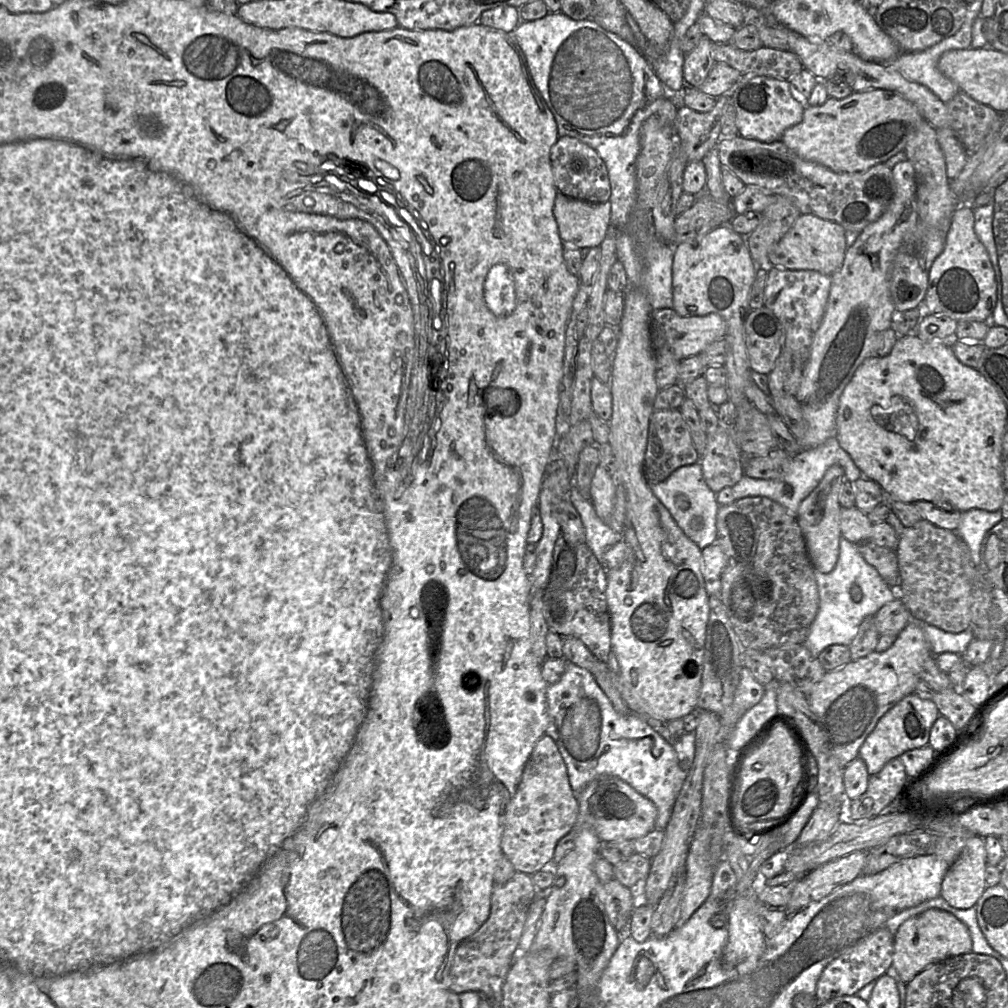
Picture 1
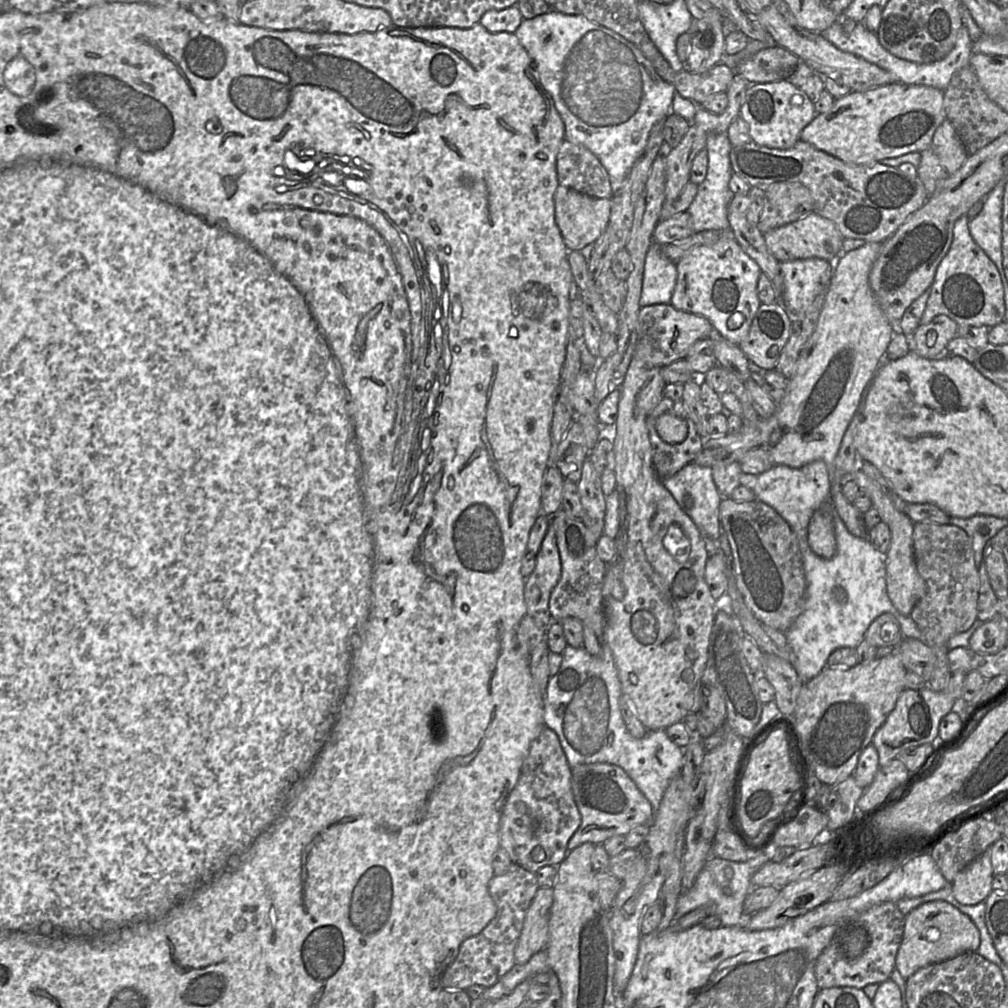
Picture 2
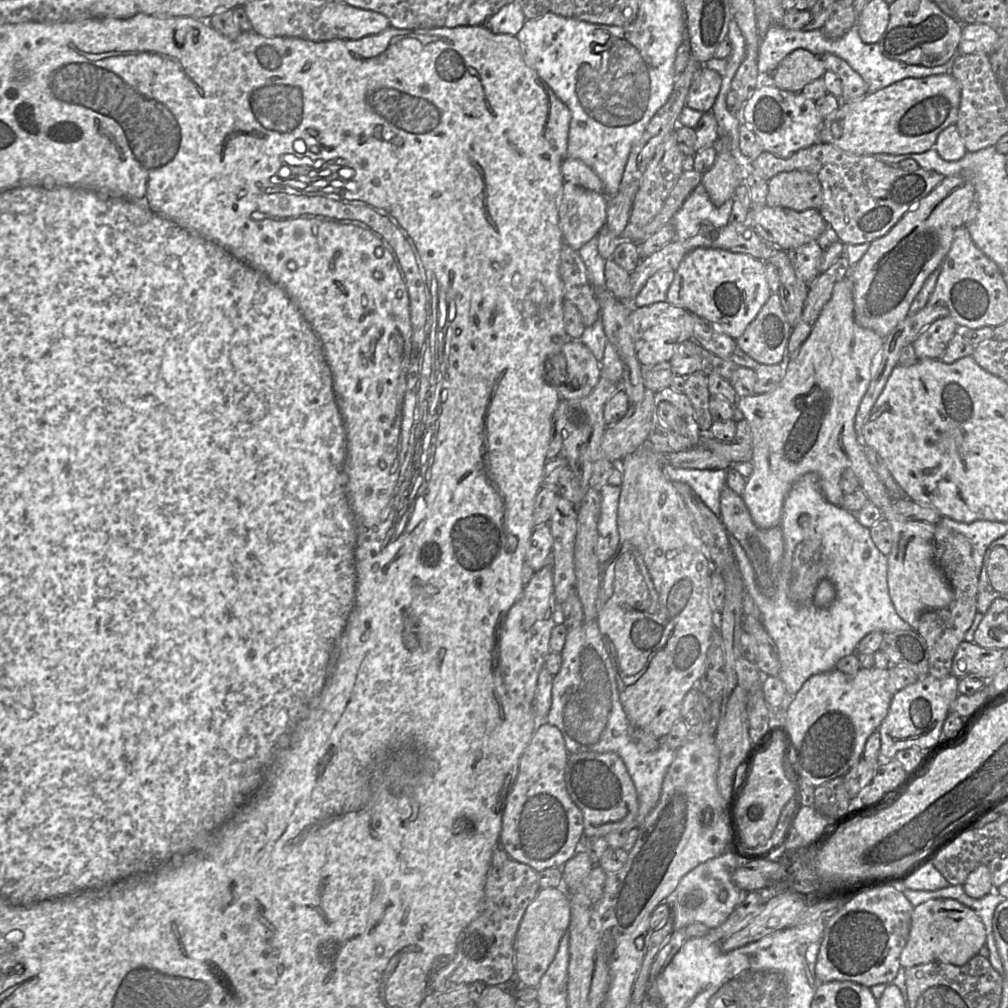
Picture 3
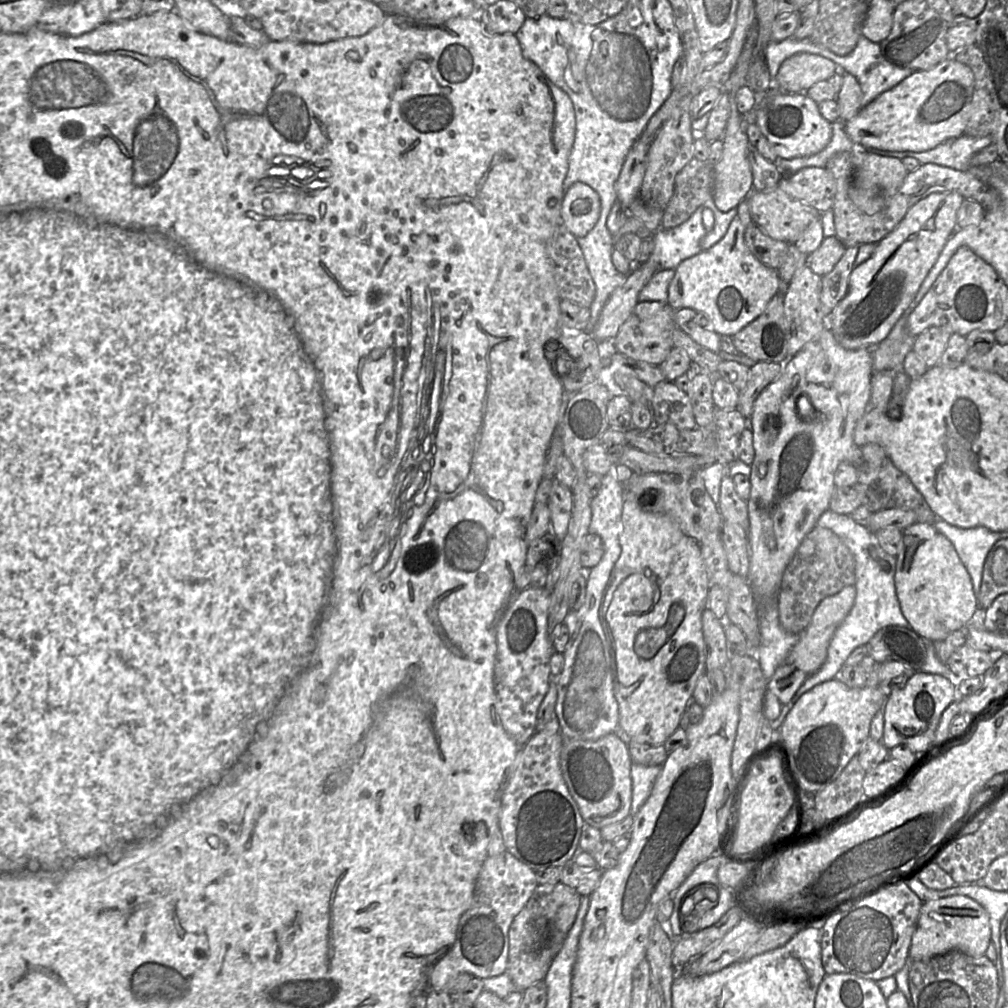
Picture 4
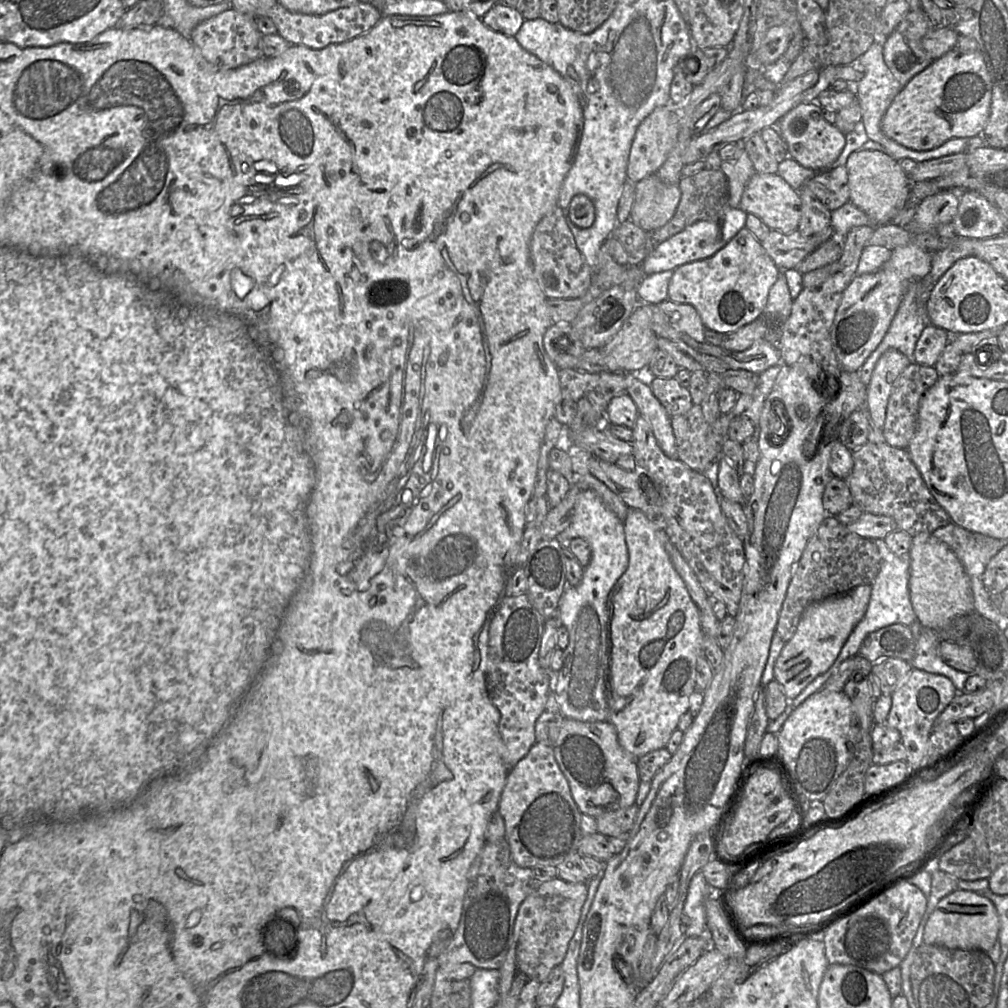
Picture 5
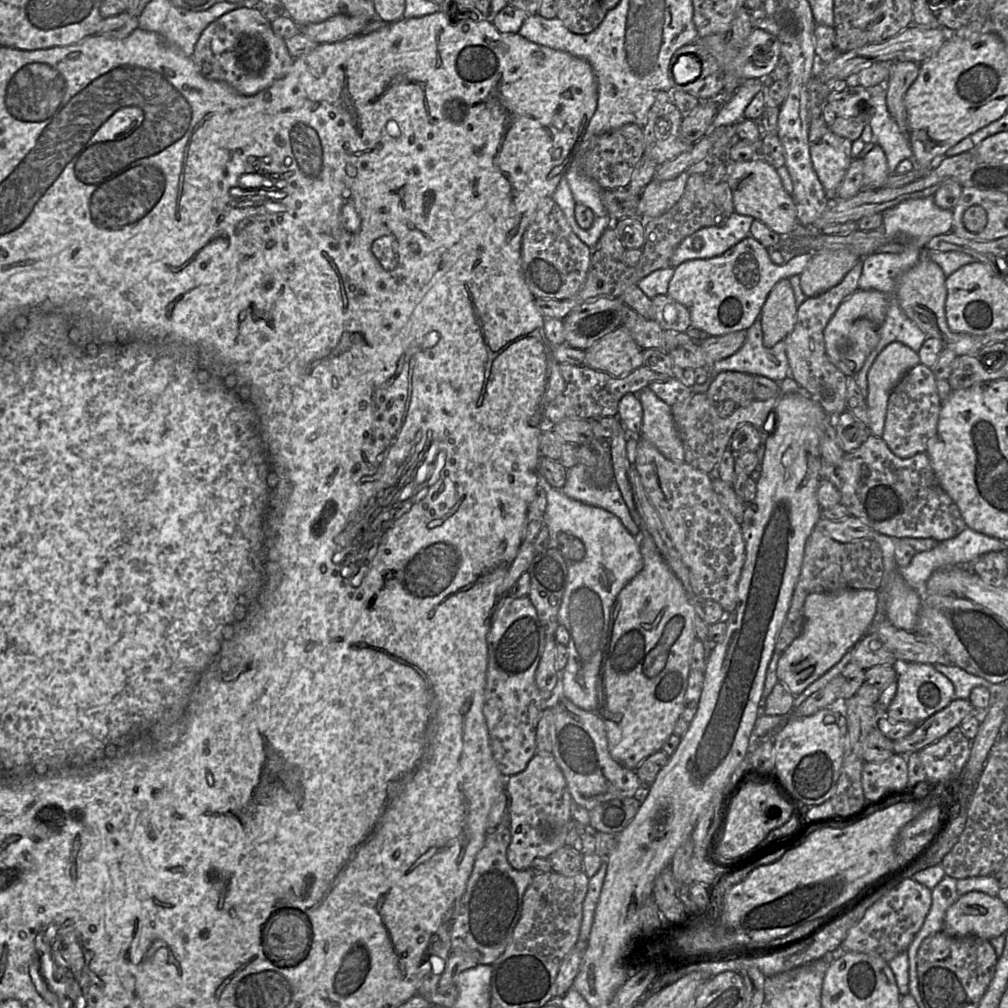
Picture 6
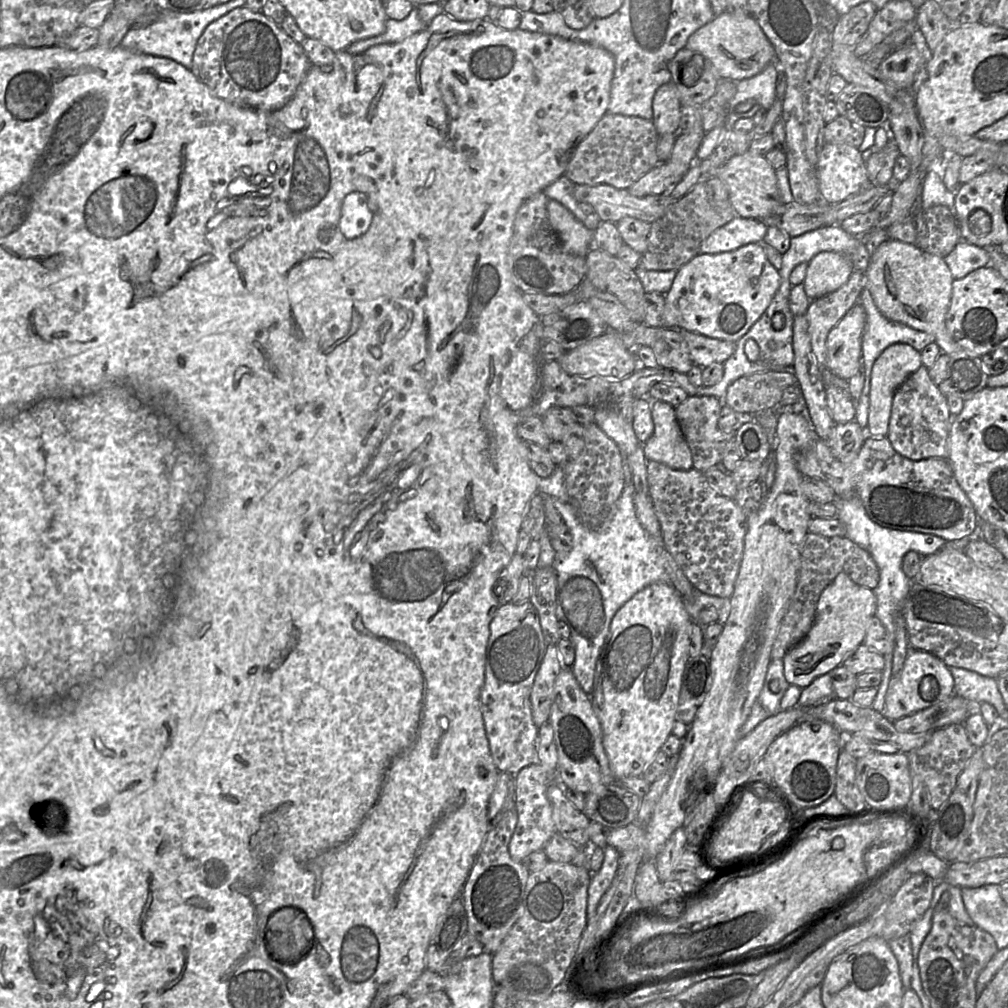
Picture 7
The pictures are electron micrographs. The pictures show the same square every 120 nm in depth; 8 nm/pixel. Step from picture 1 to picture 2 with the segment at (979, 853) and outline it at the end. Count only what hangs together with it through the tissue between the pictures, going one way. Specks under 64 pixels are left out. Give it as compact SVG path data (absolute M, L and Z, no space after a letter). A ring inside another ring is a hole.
M986 850L962 871L950 883L953 896L963 905L976 905L993 891L993 870L990 850Z

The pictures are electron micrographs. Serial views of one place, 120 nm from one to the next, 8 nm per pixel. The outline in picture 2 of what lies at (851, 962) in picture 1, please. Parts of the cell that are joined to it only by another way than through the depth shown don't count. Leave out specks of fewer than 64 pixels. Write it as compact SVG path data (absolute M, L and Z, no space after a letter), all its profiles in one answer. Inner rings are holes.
M884 902L872 906L842 925L816 961L815 977L818 988L852 987L863 989L869 984L881 984L889 980L895 969L895 960L903 937L905 917L896 903Z

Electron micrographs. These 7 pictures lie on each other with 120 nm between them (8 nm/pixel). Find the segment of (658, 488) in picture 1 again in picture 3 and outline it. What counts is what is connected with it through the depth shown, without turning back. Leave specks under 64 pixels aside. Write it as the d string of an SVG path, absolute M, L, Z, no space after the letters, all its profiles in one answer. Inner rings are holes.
M663 462L662 468L672 482L688 484L710 510L720 518L720 495L726 486L727 471L725 469L677 468L668 462Z

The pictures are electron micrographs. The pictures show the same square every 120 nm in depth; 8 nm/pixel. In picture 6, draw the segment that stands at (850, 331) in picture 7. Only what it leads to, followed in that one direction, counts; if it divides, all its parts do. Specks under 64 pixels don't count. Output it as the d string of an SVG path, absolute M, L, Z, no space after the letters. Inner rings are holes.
M858 288L839 305L828 322L824 331L826 353L831 362L847 377L855 376L860 371L866 358L877 345L879 341L879 329L884 322L889 300L890 296L883 292Z

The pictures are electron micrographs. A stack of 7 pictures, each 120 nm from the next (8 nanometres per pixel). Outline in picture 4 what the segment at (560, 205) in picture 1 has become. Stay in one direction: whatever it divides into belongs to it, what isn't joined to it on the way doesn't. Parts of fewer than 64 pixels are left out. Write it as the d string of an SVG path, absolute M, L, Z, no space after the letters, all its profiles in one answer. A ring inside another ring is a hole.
M574 183L565 191L561 205L561 224L576 238L584 237L600 217L601 201L588 184Z

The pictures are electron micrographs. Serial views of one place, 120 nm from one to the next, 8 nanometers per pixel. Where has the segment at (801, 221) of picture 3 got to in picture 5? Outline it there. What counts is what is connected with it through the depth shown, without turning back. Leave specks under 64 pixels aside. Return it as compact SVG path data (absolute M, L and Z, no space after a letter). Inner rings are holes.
M755 173L746 184L739 208L747 214L757 216L771 230L789 234L798 229L801 218L801 198L799 193L780 176Z

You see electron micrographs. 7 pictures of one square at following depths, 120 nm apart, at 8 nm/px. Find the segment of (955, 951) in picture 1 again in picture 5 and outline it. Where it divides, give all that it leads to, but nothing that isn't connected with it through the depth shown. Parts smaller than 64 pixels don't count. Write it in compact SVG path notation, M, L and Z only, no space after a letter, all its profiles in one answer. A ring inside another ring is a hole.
M955 890L942 898L929 916L923 943L948 949L988 952L998 940L999 917L993 903L974 891Z

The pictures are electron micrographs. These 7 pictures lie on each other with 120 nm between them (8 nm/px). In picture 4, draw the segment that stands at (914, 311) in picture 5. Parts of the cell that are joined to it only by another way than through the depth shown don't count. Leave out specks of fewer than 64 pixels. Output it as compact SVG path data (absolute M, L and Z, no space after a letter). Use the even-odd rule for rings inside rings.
M903 314L888 336L872 349L873 373L902 370L904 359L913 350L916 338L906 329L907 314Z

